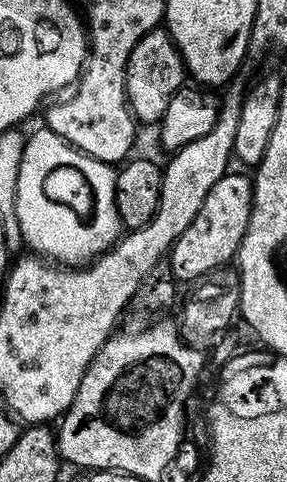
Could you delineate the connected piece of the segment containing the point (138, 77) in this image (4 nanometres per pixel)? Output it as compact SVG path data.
M159 26L144 34L144 38L132 46L126 67L126 100L135 121L157 125L168 110L168 102L172 102L187 80L186 64L169 31Z

